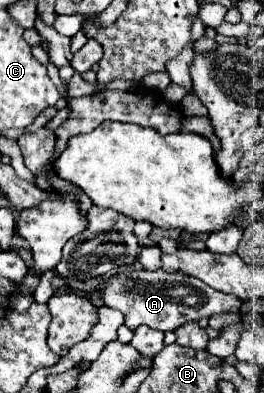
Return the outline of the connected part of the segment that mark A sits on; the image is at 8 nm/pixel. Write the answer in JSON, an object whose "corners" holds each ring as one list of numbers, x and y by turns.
{"corners":[[130,265,126,269,122,269,116,277,108,279,108,283,100,291,102,291,104,305,122,311,126,325,132,331,138,326,147,325,166,333,166,331,176,331,178,327,182,327,188,321,200,321,202,317,212,317,218,313,242,309,242,301,238,301,238,297,218,293,216,289,210,289,206,283,202,283,194,277,166,273,162,269,146,271,136,265]]}

